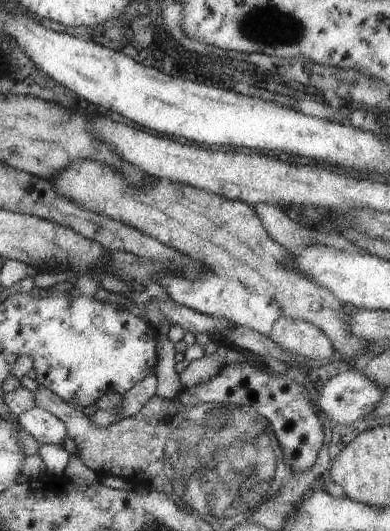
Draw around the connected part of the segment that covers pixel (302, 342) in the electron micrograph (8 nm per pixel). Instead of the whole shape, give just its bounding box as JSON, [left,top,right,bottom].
[267,317,335,359]

